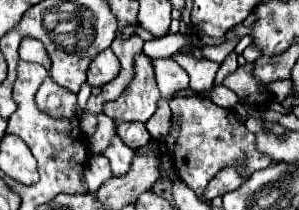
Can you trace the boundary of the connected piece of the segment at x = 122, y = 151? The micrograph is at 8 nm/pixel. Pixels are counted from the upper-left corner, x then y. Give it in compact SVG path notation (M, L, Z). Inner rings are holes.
M114 135L110 147L104 151L104 155L110 159L110 165L112 165L112 173L114 175L126 175L126 171L130 169L130 163L134 159L134 149L126 147L118 135Z

